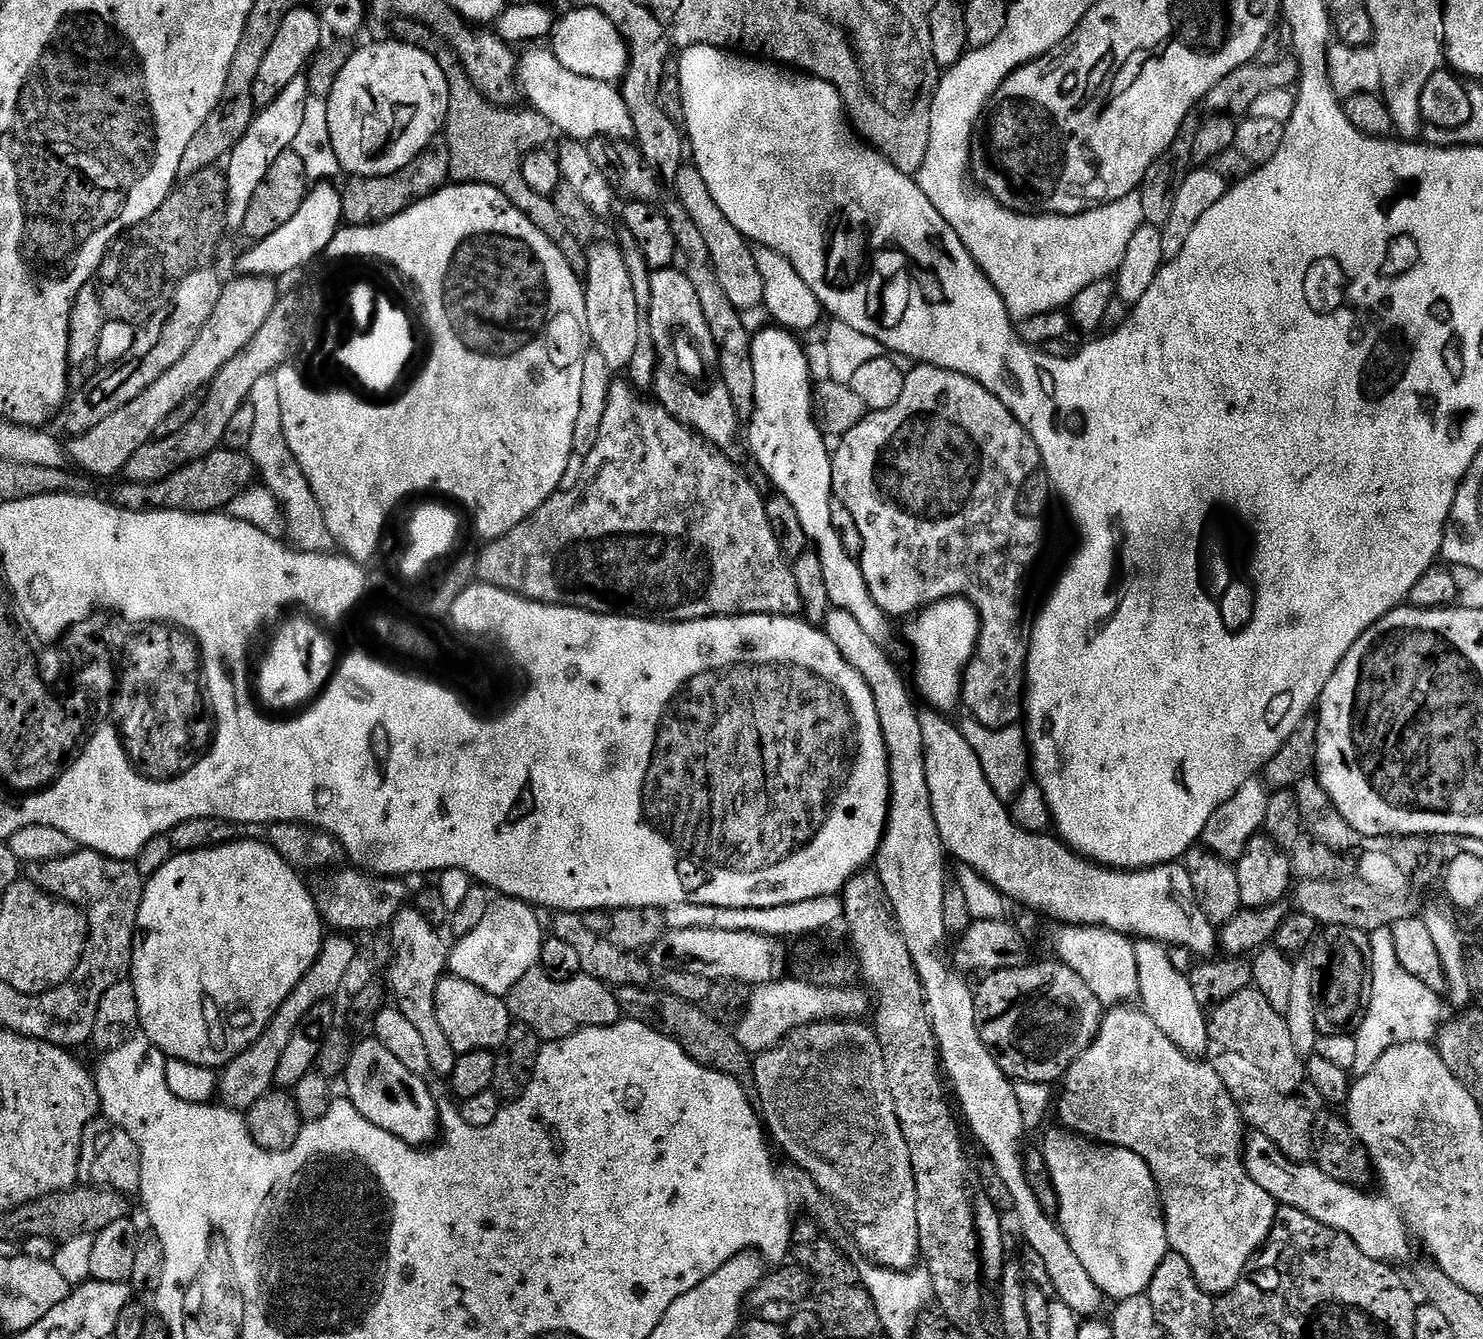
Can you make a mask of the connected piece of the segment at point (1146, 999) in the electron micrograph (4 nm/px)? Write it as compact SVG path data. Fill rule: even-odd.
M1140 938L1135 941L1135 946L1140 987L1138 1000L1142 1005L1142 1011L1154 1018L1158 1030L1162 1030L1162 1034L1166 1034L1166 1038L1170 1038L1188 1056L1207 1057L1208 1016L1205 1005L1200 1004L1198 998L1194 998L1194 990L1190 990L1187 975L1174 970L1168 957L1168 948L1157 940Z

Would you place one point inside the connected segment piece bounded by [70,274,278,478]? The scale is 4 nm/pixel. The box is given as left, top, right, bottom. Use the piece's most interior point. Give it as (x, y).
(246, 302)

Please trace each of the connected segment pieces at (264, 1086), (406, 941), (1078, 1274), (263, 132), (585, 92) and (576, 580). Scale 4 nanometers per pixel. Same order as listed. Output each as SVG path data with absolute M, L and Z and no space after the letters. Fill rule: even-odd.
M332 934L325 939L324 945L320 948L318 958L310 966L306 974L302 974L302 982L290 990L290 997L286 998L282 1006L274 1014L274 1018L267 1024L263 1034L243 1051L238 1058L224 1066L219 1075L218 1094L227 1107L235 1108L237 1111L247 1111L252 1108L262 1094L271 1091L275 1085L279 1059L286 1050L287 1043L294 1036L294 1030L316 1005L327 1003L333 998L332 995L344 984L348 971L356 964L356 944L351 935ZM336 935L336 936L332 936Z
M405 906L392 919L390 927L393 932L390 992L394 997L395 1007L399 1008L410 1022L414 1022L419 1035L423 1037L431 1071L444 1078L451 1077L458 1053L454 1046L450 1046L450 1038L446 1038L442 1026L438 1026L436 1013L436 991L438 982L445 976L448 967L449 945L444 945L443 938L436 933L439 932L437 925L428 921L415 906Z
M832 608L831 611L829 611L829 613L828 613L827 618L824 619L824 622L822 625L822 630L830 638L830 642L834 642L834 646L838 646L838 650L840 651L842 656L844 658L846 658L846 660L848 662L850 662L850 664L852 666L854 666L857 670L859 670L860 673L862 673L862 675L864 676L864 681L866 682L866 686L870 686L870 694L874 694L874 706L878 710L878 722L882 726L882 738L886 742L886 750L888 751L888 773L890 774L890 786L892 787L892 795L888 802L888 823L884 825L884 837L882 838L882 842L880 843L879 850L876 851L876 858L874 861L874 870L882 878L882 886L886 890L886 894L888 895L888 897L890 898L890 902L894 906L894 914L898 918L898 926L900 927L900 929L902 930L902 934L906 938L906 946L910 950L910 954L912 955L912 961L914 961L916 963L916 969L918 970L918 978L920 979L920 981L922 982L922 986L924 987L924 998L925 998L925 1001L928 1006L928 1016L932 1020L932 1029L934 1030L934 1034L936 1035L936 1046L940 1050L940 1059L942 1061L943 1069L946 1071L947 1079L950 1081L951 1087L954 1089L955 1101L958 1103L959 1109L961 1106L961 1108L964 1110L964 1114L968 1118L968 1124L970 1127L972 1127L973 1134L976 1135L977 1142L980 1143L982 1147L984 1147L983 1155L985 1157L987 1157L987 1159L990 1159L994 1162L994 1165L996 1165L996 1167L997 1167L998 1177L1002 1178L1002 1181L1006 1182L1006 1186L1008 1186L1010 1188L1010 1195L1013 1198L1013 1206L1011 1208L1011 1211L1014 1214L1016 1214L1018 1219L1020 1219L1020 1232L1022 1235L1024 1235L1024 1240L1025 1240L1023 1243L1025 1245L1027 1245L1027 1247L1033 1248L1033 1250L1037 1251L1039 1256L1042 1257L1043 1260L1046 1262L1046 1267L1050 1274L1050 1278L1054 1282L1054 1290L1056 1291L1055 1299L1061 1300L1062 1302L1066 1302L1067 1304L1069 1304L1073 1308L1073 1310L1076 1311L1077 1316L1079 1316L1081 1318L1095 1317L1097 1315L1097 1313L1099 1313L1096 1311L1098 1311L1099 1308L1103 1306L1103 1304L1106 1304L1106 1297L1105 1297L1104 1293L1101 1292L1101 1290L1098 1286L1094 1286L1094 1278L1090 1278L1090 1274L1086 1274L1086 1266L1082 1266L1082 1262L1078 1258L1078 1254L1074 1254L1074 1246L1070 1246L1070 1242L1064 1237L1064 1231L1062 1231L1062 1229L1060 1228L1059 1223L1057 1223L1057 1221L1055 1219L1053 1219L1053 1217L1048 1216L1046 1214L1046 1210L1042 1210L1042 1205L1040 1205L1040 1203L1038 1203L1038 1198L1034 1198L1034 1190L1030 1190L1030 1182L1028 1182L1026 1180L1026 1170L1024 1169L1024 1154L1022 1151L1022 1145L1025 1143L1025 1141L1023 1142L1023 1140L1024 1140L1024 1135L1026 1135L1026 1129L1024 1127L1024 1119L1022 1118L1022 1110L1018 1106L1018 1098L1016 1097L1016 1084L1013 1083L1013 1081L1010 1079L1010 1077L1007 1076L1001 1070L1001 1068L998 1066L998 1062L996 1061L996 1057L993 1056L990 1049L988 1049L988 1047L985 1046L984 1043L982 1042L982 1038L980 1037L980 1031L978 1030L978 1026L974 1022L974 988L973 988L973 985L971 983L968 985L967 982L964 981L967 979L965 979L965 977L963 975L961 975L961 973L959 971L957 971L957 969L955 967L953 967L953 965L951 963L949 963L949 961L947 959L945 959L945 957L944 957L944 960L945 960L944 961L943 958L939 956L940 947L943 946L944 940L946 941L946 933L944 930L944 923L942 922L942 894L944 893L944 885L946 883L946 877L944 877L944 859L946 859L946 853L944 851L944 843L942 842L942 838L938 834L938 822L934 822L934 810L932 809L932 803L930 802L930 786L926 786L926 758L924 757L924 747L922 746L922 726L920 725L920 712L918 711L918 707L916 708L915 702L912 701L913 693L910 691L910 688L909 688L910 693L908 693L908 688L906 685L904 685L904 680L902 677L900 677L900 672L898 669L896 669L895 662L892 661L890 657L888 657L888 656L891 656L889 649L885 648L884 645L879 644L878 642L874 642L874 638L870 638L870 634L866 634L866 630L862 630L862 625L860 625L860 623L858 622L858 618L854 618L854 614L850 614L849 612L847 612L846 610L844 610L842 608Z
M307 75L294 78L278 98L274 98L272 104L265 104L257 111L250 122L250 130L234 146L234 150L226 158L226 175L228 177L228 223L229 229L243 229L246 222L246 210L250 210L250 202L254 199L254 193L258 186L262 186L262 178L266 178L266 170L274 166L274 158L278 154L291 149L298 130L302 127L305 117L307 100L310 97L308 91Z
M528 46L524 50L524 56L522 52L519 57L519 85L523 99L545 116L557 133L565 132L562 134L567 139L583 142L596 136L609 136L615 140L632 140L635 137L634 118L630 118L630 110L615 83L582 78L582 74L566 70L551 47Z
M624 378L613 379L610 394L606 398L606 414L602 417L602 430L598 434L598 446L583 457L584 469L573 488L565 487L555 492L545 504L538 506L530 518L526 518L514 530L502 534L497 540L487 541L476 560L479 583L501 588L515 596L533 600L535 604L559 604L565 608L580 608L584 612L623 614L641 618L655 618L665 622L681 620L711 620L714 616L790 616L801 615L804 603L794 582L789 557L778 546L770 518L766 518L765 497L760 496L752 480L735 464L729 453L723 452L693 428L687 428L675 420L665 408L648 400L634 385Z

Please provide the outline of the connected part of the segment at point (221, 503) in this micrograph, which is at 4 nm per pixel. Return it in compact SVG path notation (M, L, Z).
M219 447L215 452L206 454L202 458L198 458L194 462L190 462L186 466L182 466L178 470L174 470L174 474L170 474L161 480L155 480L149 484L142 482L116 482L112 488L111 503L123 512L195 512L197 514L216 514L221 510L227 509L228 504L238 498L238 494L242 494L242 490L251 488L257 479L258 473L252 460L248 457L247 451L235 452L226 447Z

